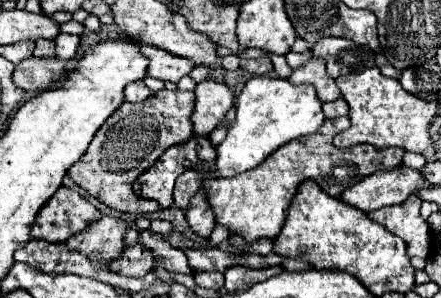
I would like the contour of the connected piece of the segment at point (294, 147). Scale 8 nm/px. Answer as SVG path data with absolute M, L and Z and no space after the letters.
M332 118L324 120L318 132L310 136L296 138L286 146L272 152L260 166L234 174L230 178L208 178L204 180L204 192L208 204L214 212L216 224L226 226L230 236L240 236L244 242L252 244L262 238L276 238L282 230L288 204L296 192L296 186L304 180L314 180L328 196L336 198L346 188L360 182L364 176L370 176L376 170L394 170L402 164L402 148L376 150L374 146L360 144L352 148L338 150L332 144L332 138L350 127L350 118Z

